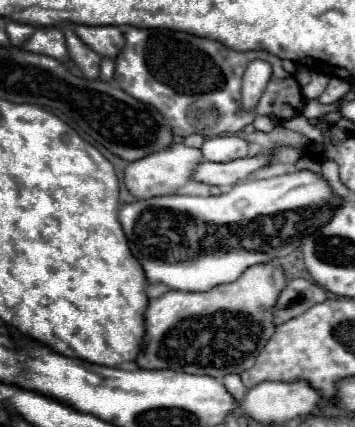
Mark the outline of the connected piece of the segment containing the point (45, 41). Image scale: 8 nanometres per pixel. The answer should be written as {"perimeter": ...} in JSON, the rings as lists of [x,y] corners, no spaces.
{"perimeter":[[[58,27],[36,29],[32,33],[32,37],[20,49],[30,51],[30,53],[42,53],[42,55],[48,55],[48,57],[62,61],[62,63],[68,61],[66,39],[64,39],[64,33]]]}

